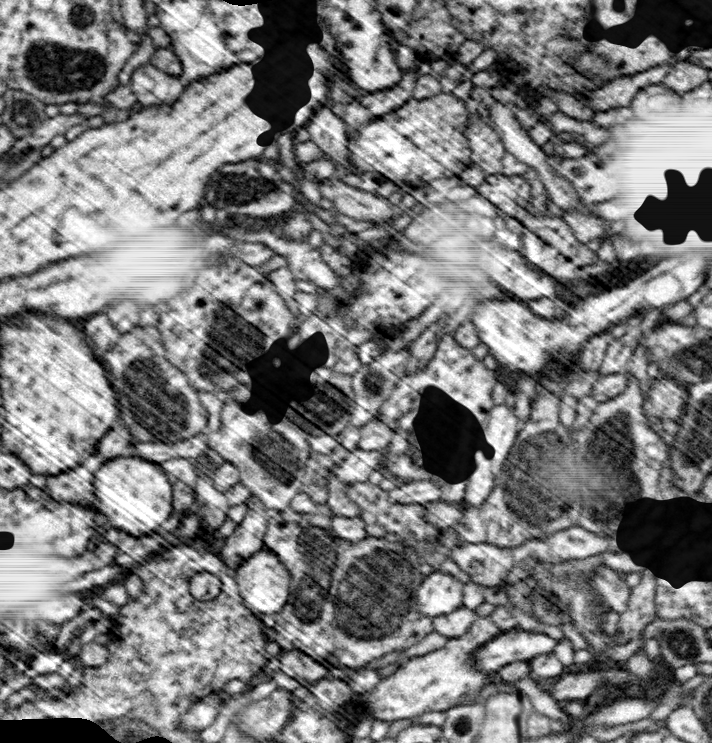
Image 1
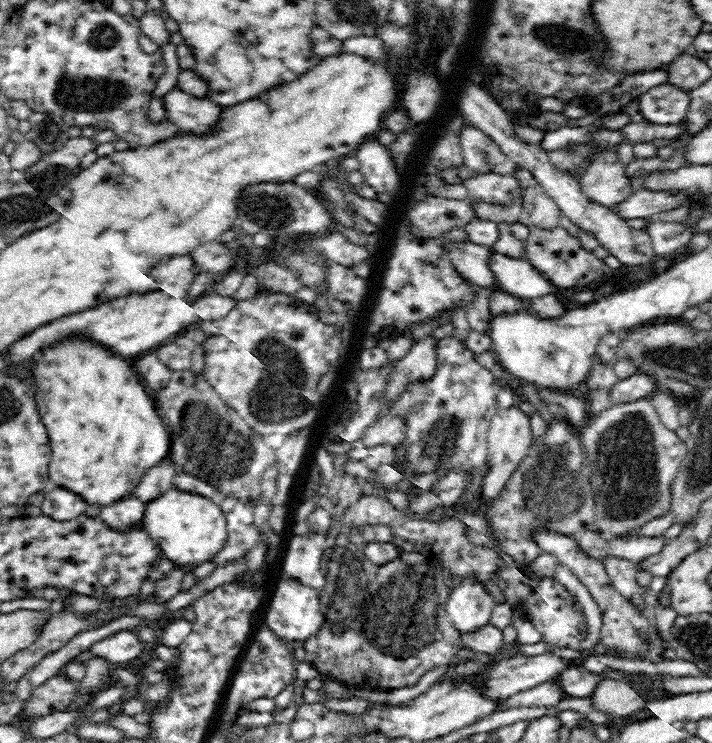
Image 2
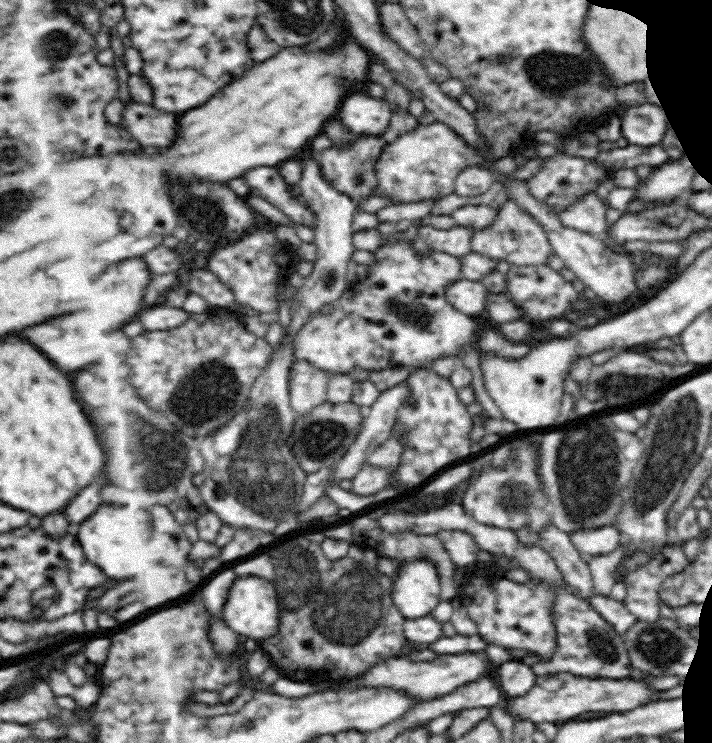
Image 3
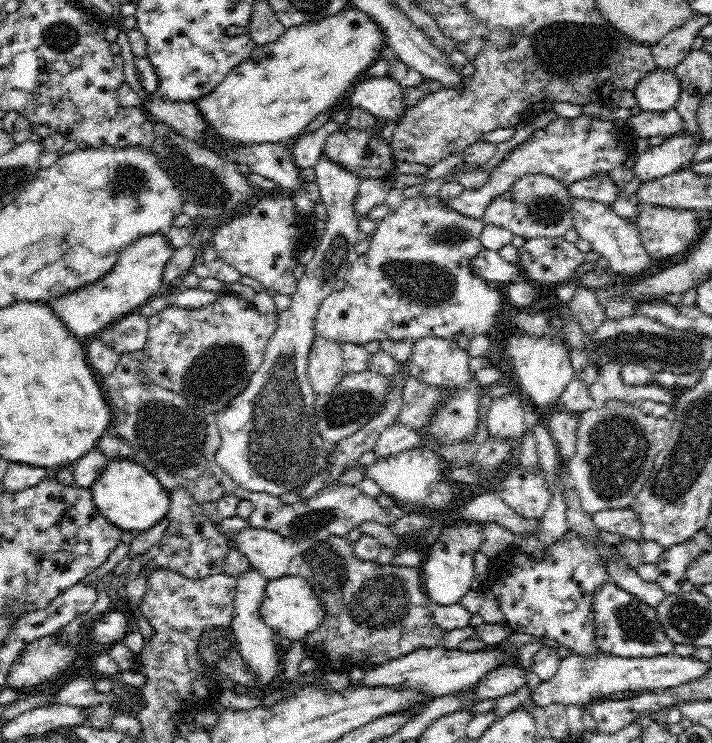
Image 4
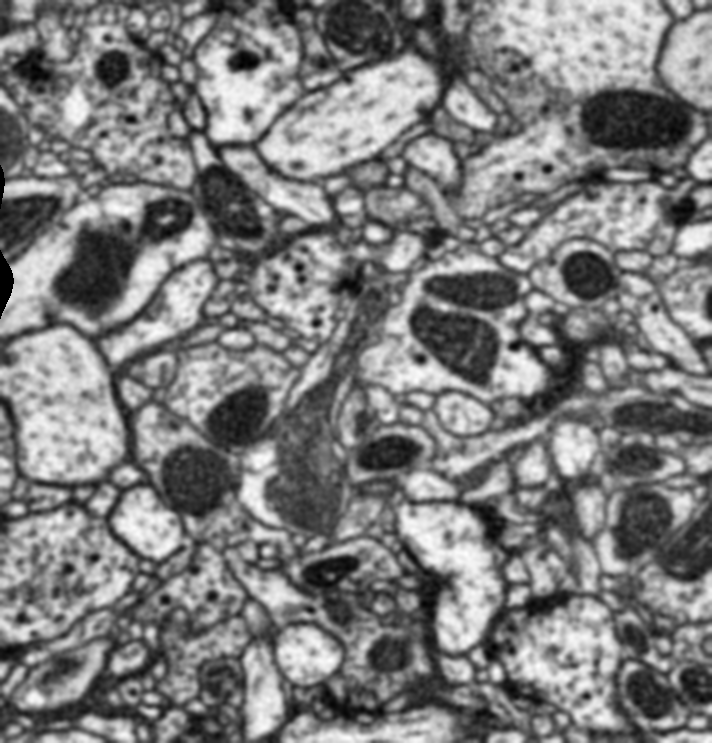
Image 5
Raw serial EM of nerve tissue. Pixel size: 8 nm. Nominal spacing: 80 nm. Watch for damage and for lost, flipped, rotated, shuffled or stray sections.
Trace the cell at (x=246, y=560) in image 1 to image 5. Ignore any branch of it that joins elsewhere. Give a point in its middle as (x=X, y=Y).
(x=306, y=654)

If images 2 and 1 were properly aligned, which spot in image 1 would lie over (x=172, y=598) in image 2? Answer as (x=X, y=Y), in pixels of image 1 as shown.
(x=116, y=565)

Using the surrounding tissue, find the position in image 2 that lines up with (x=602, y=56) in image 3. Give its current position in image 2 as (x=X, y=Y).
(x=624, y=35)

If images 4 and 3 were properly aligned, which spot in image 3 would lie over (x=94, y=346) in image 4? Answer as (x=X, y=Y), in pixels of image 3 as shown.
(x=84, y=384)

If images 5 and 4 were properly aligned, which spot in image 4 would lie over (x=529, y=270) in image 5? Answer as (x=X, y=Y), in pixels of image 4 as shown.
(x=490, y=212)

